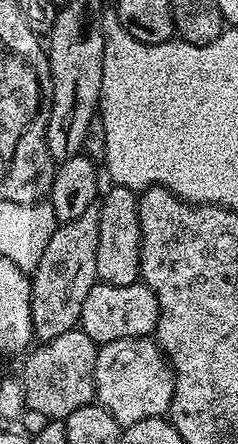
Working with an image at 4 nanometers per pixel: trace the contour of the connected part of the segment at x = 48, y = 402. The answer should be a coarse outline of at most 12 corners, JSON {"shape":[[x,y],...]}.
{"shape":[[78,328],[36,345],[26,409],[65,420],[95,402],[99,346]]}

